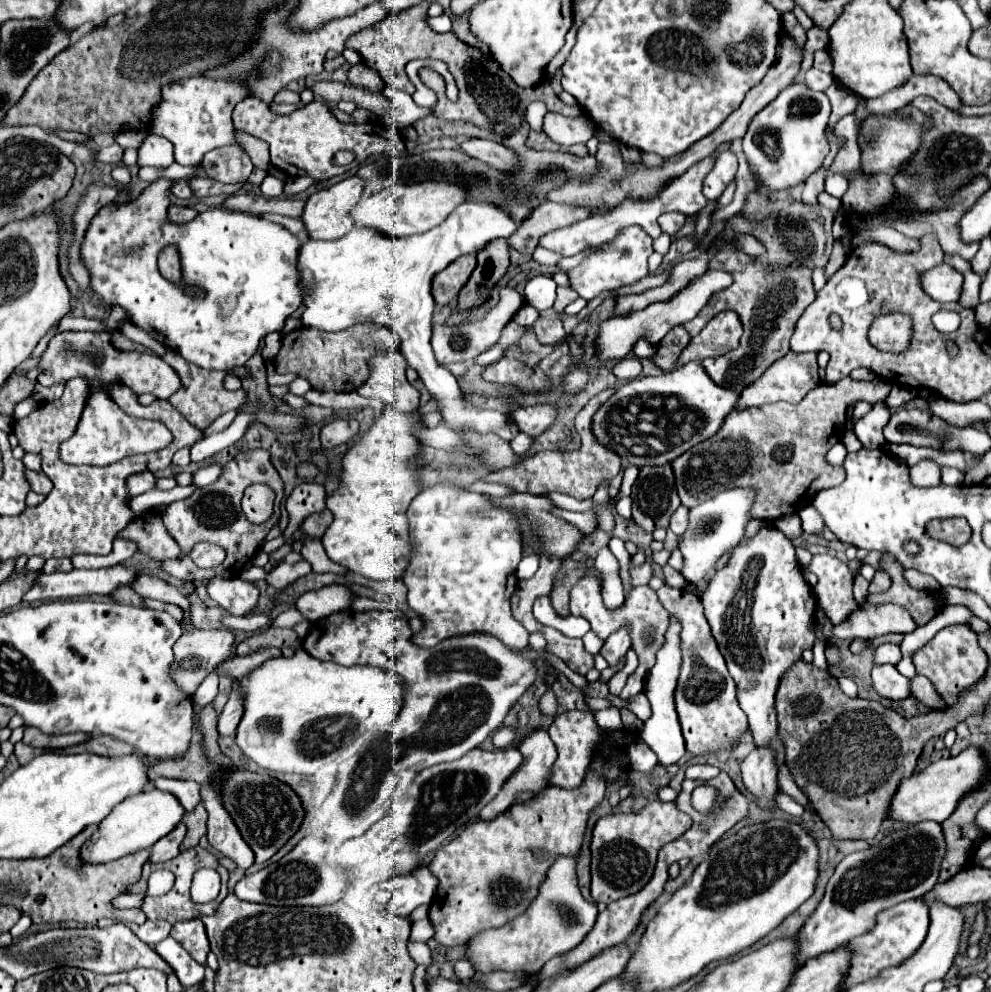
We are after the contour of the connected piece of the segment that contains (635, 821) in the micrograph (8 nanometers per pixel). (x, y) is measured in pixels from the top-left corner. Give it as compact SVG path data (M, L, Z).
M650 801L638 813L614 813L598 819L592 831L592 899L612 903L640 891L652 877L658 851L688 831L692 819L676 809L676 801Z

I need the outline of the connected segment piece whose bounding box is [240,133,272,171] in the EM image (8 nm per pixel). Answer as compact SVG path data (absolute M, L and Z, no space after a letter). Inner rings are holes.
M240 133L240 141L244 143L244 151L250 155L254 167L268 171L272 167L270 163L270 153L268 153L268 145L256 137L250 137L246 133Z

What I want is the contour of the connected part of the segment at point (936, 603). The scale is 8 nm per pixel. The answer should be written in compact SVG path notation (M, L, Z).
M882 553L880 559L880 569L886 571L892 577L892 587L884 593L874 593L868 595L866 601L876 605L876 603L896 603L910 611L914 621L918 625L926 625L930 619L938 615L938 607L944 607L946 601L938 595L938 591L926 591L926 589L916 589L910 587L908 581L904 579L904 567L900 567L900 561L892 557L892 553Z

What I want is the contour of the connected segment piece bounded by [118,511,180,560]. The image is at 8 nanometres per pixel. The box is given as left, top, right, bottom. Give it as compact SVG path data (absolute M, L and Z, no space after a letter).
M150 511L150 515L136 517L136 521L132 521L128 529L122 529L118 537L134 541L138 553L144 553L150 559L165 560L180 555L180 547L164 529L162 519L156 511Z

